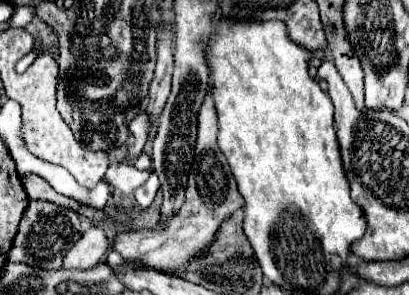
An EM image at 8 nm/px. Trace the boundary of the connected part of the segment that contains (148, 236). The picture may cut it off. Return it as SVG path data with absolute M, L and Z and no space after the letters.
M211 86L199 110L197 122L199 122L197 126L199 132L197 132L195 158L193 158L191 172L189 172L185 206L179 210L175 218L171 218L171 222L165 228L157 226L153 230L125 232L125 240L121 234L117 234L113 242L113 250L125 256L125 260L141 262L143 266L159 270L159 272L169 272L169 276L179 276L181 272L187 270L187 266L195 258L205 256L211 244L217 240L217 234L225 218L245 206L245 200L241 198L237 190L237 182L231 174L229 162L217 144L217 112L215 112L213 96L211 96Z

